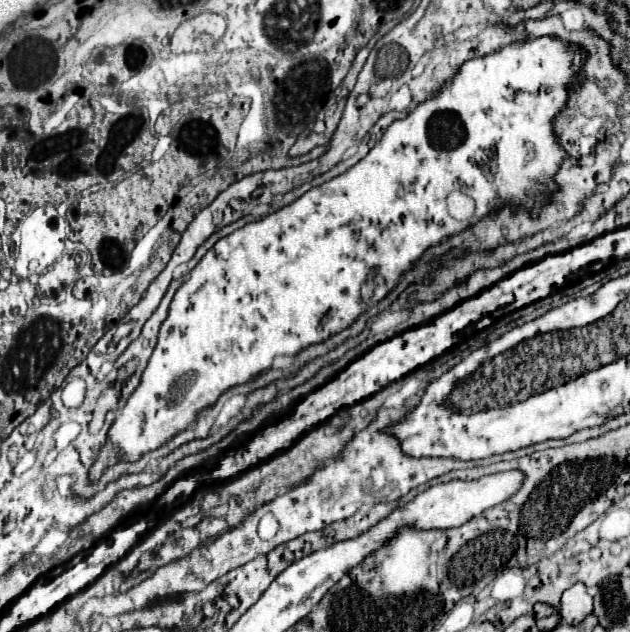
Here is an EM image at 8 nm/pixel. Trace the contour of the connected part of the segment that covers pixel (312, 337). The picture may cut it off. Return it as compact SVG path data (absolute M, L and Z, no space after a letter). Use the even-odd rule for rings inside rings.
M544 35L544 37L532 37L528 41L516 41L516 43L510 43L510 45L502 47L502 49L494 51L492 55L484 55L484 57L476 57L476 59L464 61L460 65L460 69L454 73L454 77L448 83L444 83L444 87L438 93L434 93L430 99L422 101L418 107L414 107L404 119L396 119L384 131L382 139L370 149L370 153L364 159L360 159L354 167L350 167L346 173L334 177L332 181L324 183L322 187L312 187L308 193L304 193L302 197L298 197L294 203L282 207L280 211L274 211L274 213L270 213L270 215L266 215L266 217L262 217L258 221L246 223L242 229L236 229L228 237L220 239L202 257L202 261L188 273L188 279L176 291L176 295L174 295L174 299L170 303L168 317L164 319L164 323L160 327L156 349L154 349L148 365L146 365L146 369L142 373L140 385L134 389L134 393L128 397L126 405L120 409L118 417L110 425L108 439L102 445L100 453L94 459L94 465L88 471L88 481L96 483L102 477L102 473L108 467L116 465L118 461L130 461L130 463L134 463L142 455L146 455L146 453L150 453L154 449L160 449L172 437L176 437L178 433L182 433L184 429L188 429L188 425L196 421L196 415L200 411L212 407L224 391L228 391L228 389L232 389L236 385L244 385L244 383L256 379L262 371L272 369L272 363L274 363L274 359L278 355L296 357L300 351L304 351L304 349L308 349L308 347L312 347L316 343L324 343L328 337L332 337L332 335L340 333L342 329L350 327L366 311L366 305L358 301L358 297L360 297L360 285L366 279L374 281L376 293L372 297L372 303L378 303L388 293L394 291L394 287L404 277L404 273L414 267L414 263L424 255L426 249L430 249L434 245L440 245L448 237L466 231L468 227L472 227L474 223L478 223L482 217L486 217L488 213L492 213L492 209L502 207L502 203L510 201L510 203L520 205L520 207L530 207L530 217L536 219L540 215L540 209L546 205L546 197L540 193L540 187L546 187L548 195L552 195L552 193L558 191L558 185L556 185L554 177L556 177L562 161L566 159L566 151L562 149L562 145L558 143L558 135L554 133L554 117L560 111L564 111L564 107L566 107L566 103L570 99L570 93L572 93L572 85L580 85L584 81L584 75L582 75L584 59L586 59L586 49L582 49L578 45L570 45L570 43L562 41L560 37ZM526 141L532 141L534 143L534 151L536 151L536 159L530 161L528 165L524 163ZM452 191L460 191L460 193L464 193L464 195L468 195L468 197L474 199L476 211L474 211L474 217L470 219L470 223L460 223L460 221L456 221L448 213L446 197Z

